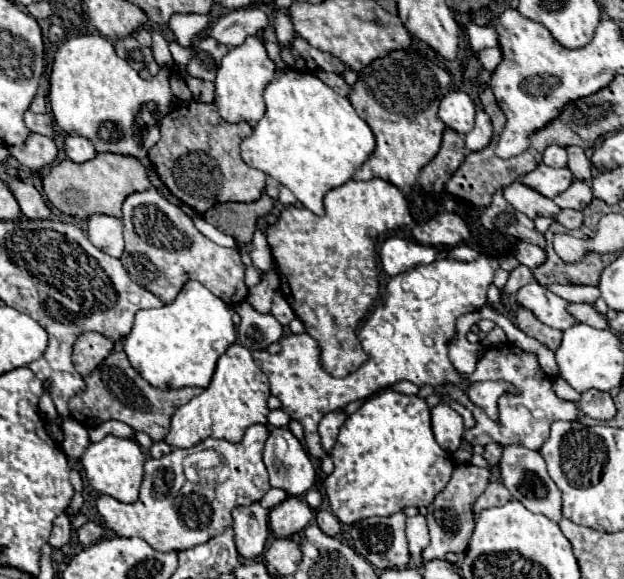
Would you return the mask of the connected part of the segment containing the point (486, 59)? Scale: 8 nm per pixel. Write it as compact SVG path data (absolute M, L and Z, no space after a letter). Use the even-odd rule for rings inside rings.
M486 47L486 49L480 49L480 51L478 51L478 61L480 61L482 69L486 69L486 71L490 71L490 73L498 67L500 59L502 59L500 47Z

